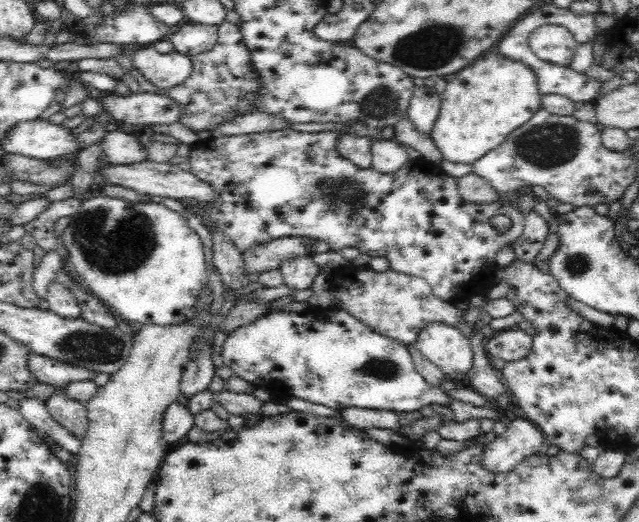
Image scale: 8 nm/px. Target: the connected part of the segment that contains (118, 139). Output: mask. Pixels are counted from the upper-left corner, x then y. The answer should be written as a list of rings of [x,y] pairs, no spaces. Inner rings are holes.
[[[120,130],[108,131],[100,141],[107,162],[113,165],[131,165],[147,159],[145,145],[134,134]]]

